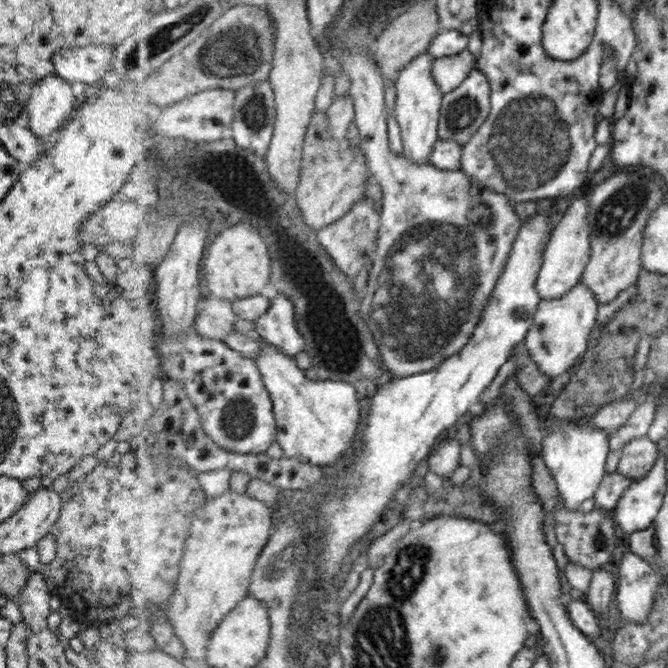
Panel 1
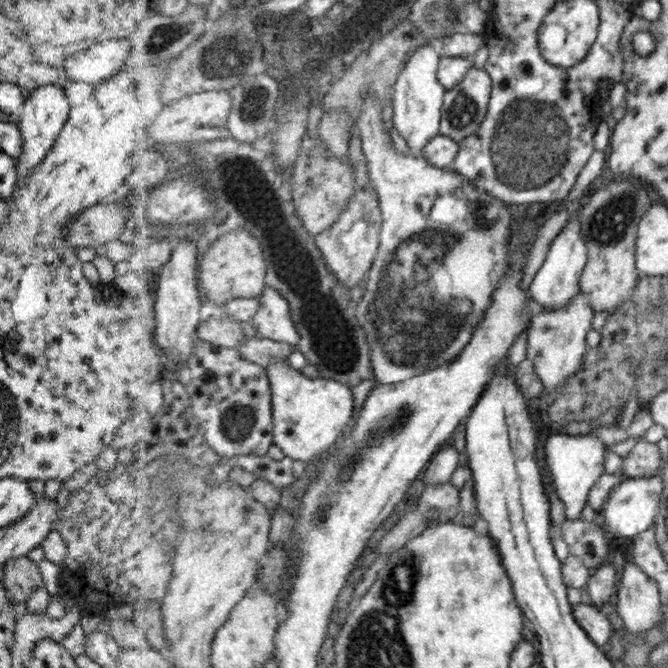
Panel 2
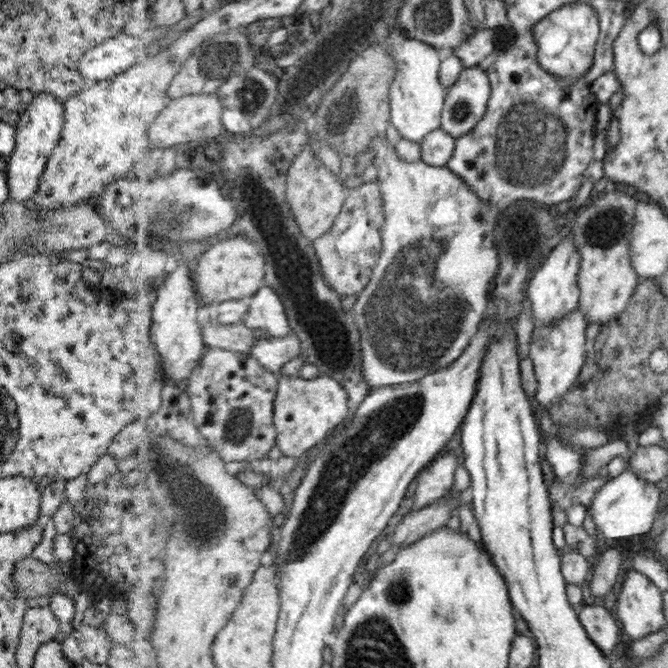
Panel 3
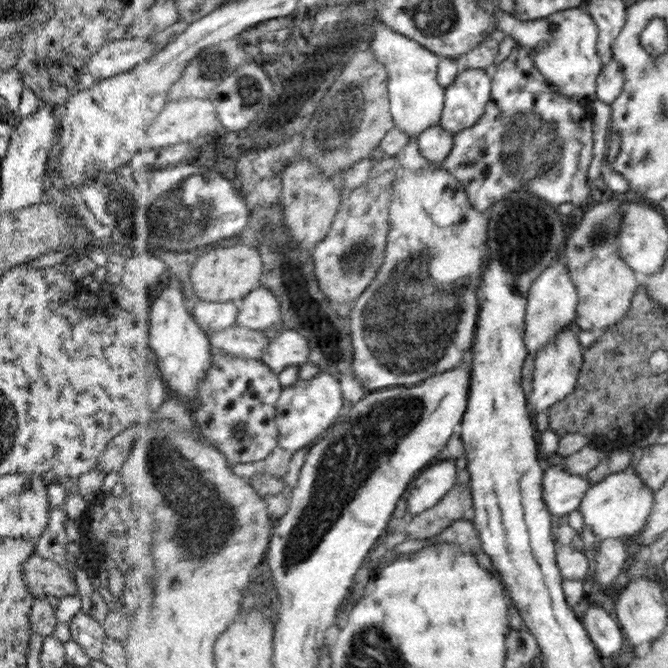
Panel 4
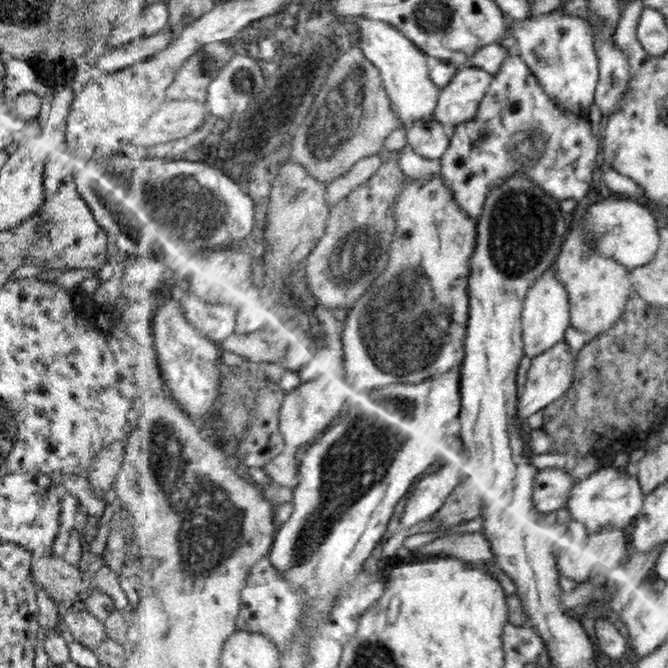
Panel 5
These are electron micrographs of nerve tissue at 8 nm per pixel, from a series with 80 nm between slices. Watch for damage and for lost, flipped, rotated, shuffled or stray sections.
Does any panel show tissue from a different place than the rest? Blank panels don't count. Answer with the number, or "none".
none

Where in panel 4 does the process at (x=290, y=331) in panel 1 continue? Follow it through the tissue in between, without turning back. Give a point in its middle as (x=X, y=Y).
(x=261, y=310)

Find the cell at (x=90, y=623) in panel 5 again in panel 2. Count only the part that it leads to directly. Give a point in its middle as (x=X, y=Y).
(x=99, y=647)

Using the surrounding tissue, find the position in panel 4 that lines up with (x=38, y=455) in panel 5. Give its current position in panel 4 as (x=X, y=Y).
(x=35, y=452)

